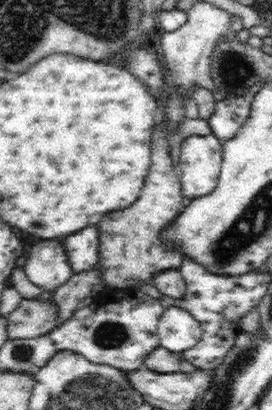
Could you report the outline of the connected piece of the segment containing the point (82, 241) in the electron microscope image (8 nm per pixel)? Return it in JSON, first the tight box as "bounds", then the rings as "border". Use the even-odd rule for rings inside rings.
{"bounds":[54,222,98,274],"border":[[[94,222],[70,236],[54,238],[60,241],[66,253],[72,274],[88,272],[98,262],[98,229]]]}

